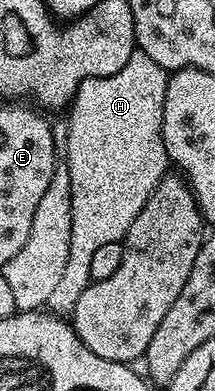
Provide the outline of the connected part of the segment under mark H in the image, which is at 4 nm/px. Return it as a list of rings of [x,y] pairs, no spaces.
[[[136,49],[118,73],[111,73],[110,77],[83,79],[78,85],[66,116],[70,169],[70,257],[46,304],[49,312],[71,312],[73,303],[82,297],[82,289],[92,282],[90,261],[94,252],[102,245],[123,241],[130,225],[134,225],[134,217],[142,213],[142,205],[150,201],[150,193],[154,193],[156,186],[169,174],[170,164],[162,137],[162,105],[166,101],[168,76],[169,72],[164,71],[158,61],[150,61],[144,51]]]

